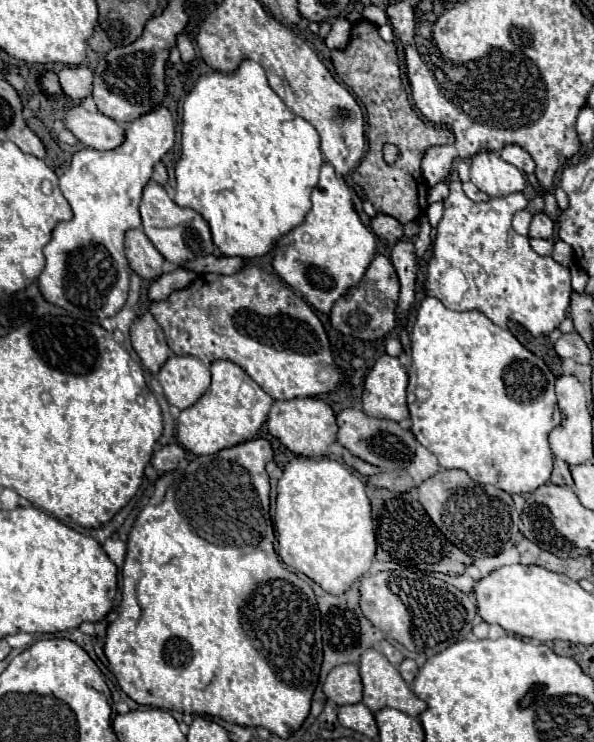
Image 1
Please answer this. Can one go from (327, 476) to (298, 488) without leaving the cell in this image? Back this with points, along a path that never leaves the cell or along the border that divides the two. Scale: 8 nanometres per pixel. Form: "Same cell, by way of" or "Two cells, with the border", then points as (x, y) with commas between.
Same cell, by way of (316, 468)

